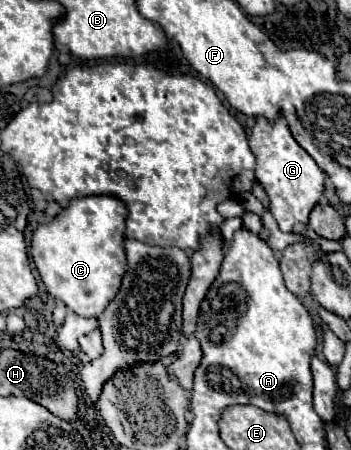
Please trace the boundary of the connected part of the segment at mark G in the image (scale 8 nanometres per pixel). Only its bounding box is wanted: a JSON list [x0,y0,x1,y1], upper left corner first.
[249,117,323,233]

